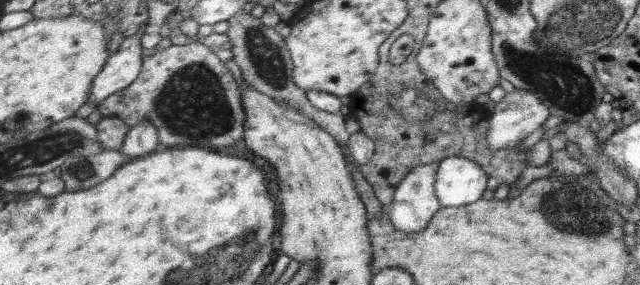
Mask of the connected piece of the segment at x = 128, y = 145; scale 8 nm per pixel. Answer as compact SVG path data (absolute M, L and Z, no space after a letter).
M150 121L138 122L132 126L124 139L119 151L128 157L138 158L144 153L150 153L158 147L158 130Z

